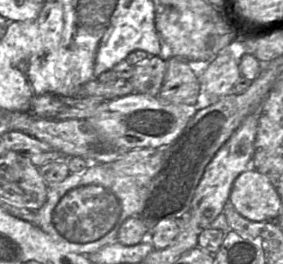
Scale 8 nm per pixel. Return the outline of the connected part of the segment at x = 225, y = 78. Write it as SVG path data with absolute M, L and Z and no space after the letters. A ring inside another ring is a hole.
M219 54L200 75L200 88L220 99L231 93L241 77L240 66L230 54Z

